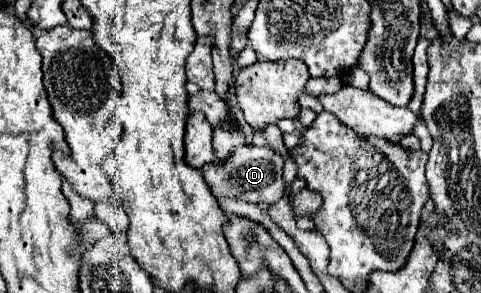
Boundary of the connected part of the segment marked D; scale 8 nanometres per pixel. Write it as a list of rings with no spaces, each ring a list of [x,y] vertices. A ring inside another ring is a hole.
[[[243,145],[239,147],[227,163],[223,165],[205,165],[203,179],[207,181],[209,189],[215,197],[235,197],[247,203],[277,203],[285,195],[285,181],[283,181],[283,157],[275,153],[271,147],[255,147],[255,145]]]

